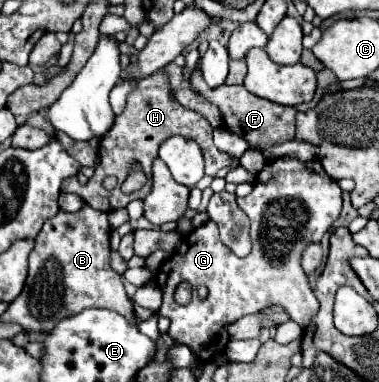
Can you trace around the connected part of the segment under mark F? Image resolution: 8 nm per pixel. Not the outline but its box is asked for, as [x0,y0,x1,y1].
[191,66,297,150]

